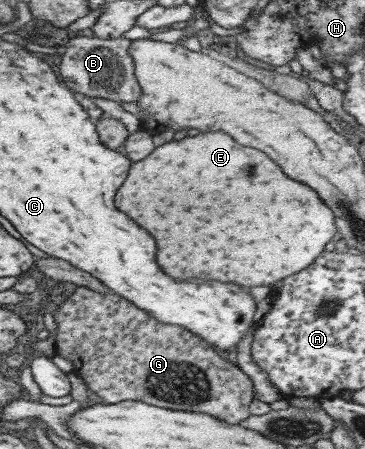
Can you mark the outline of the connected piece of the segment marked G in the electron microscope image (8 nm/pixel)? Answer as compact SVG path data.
M83 286L77 287L53 316L58 325L55 353L72 361L75 372L86 381L88 390L104 399L105 403L136 400L174 411L212 413L228 423L240 423L250 417L251 404L255 400L252 379L240 367L230 363L222 351L185 327L165 324L114 292L100 293Z

